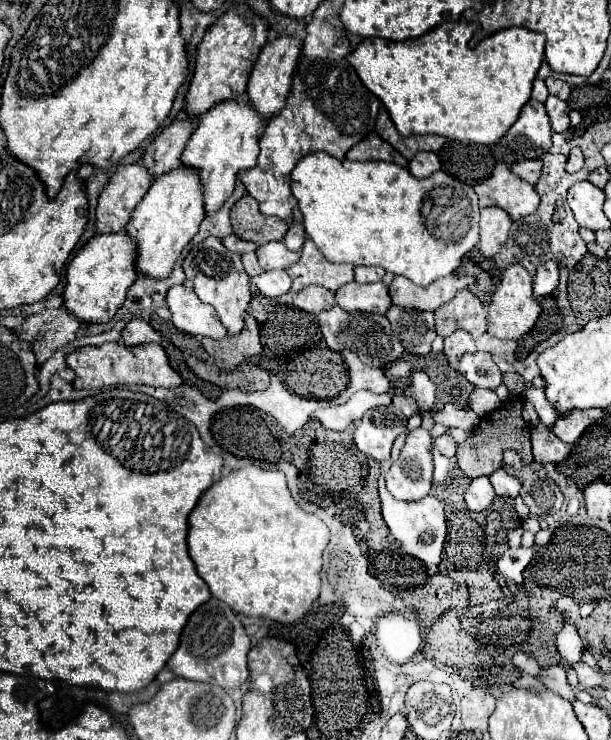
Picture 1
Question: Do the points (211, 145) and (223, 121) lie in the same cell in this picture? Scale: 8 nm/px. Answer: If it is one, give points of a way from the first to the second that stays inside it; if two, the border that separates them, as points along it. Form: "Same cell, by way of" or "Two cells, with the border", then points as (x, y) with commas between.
Same cell, by way of (216, 134)

